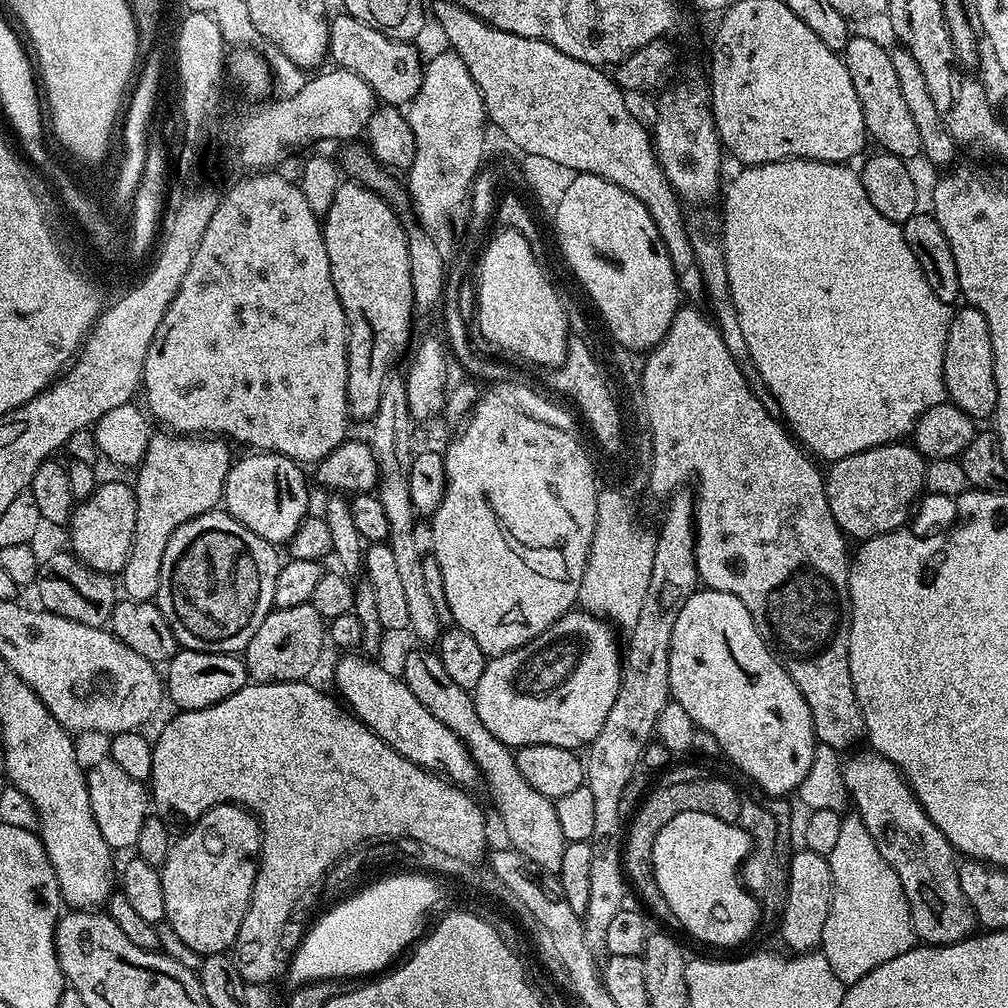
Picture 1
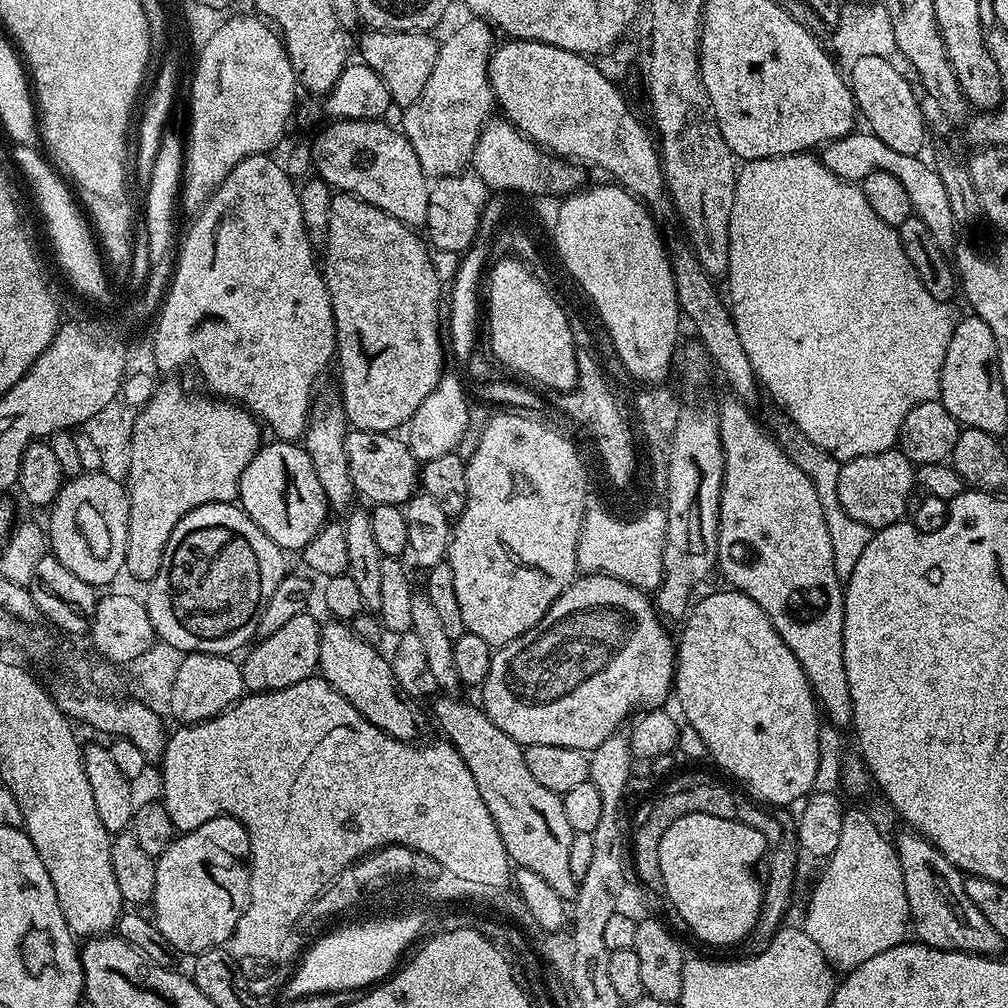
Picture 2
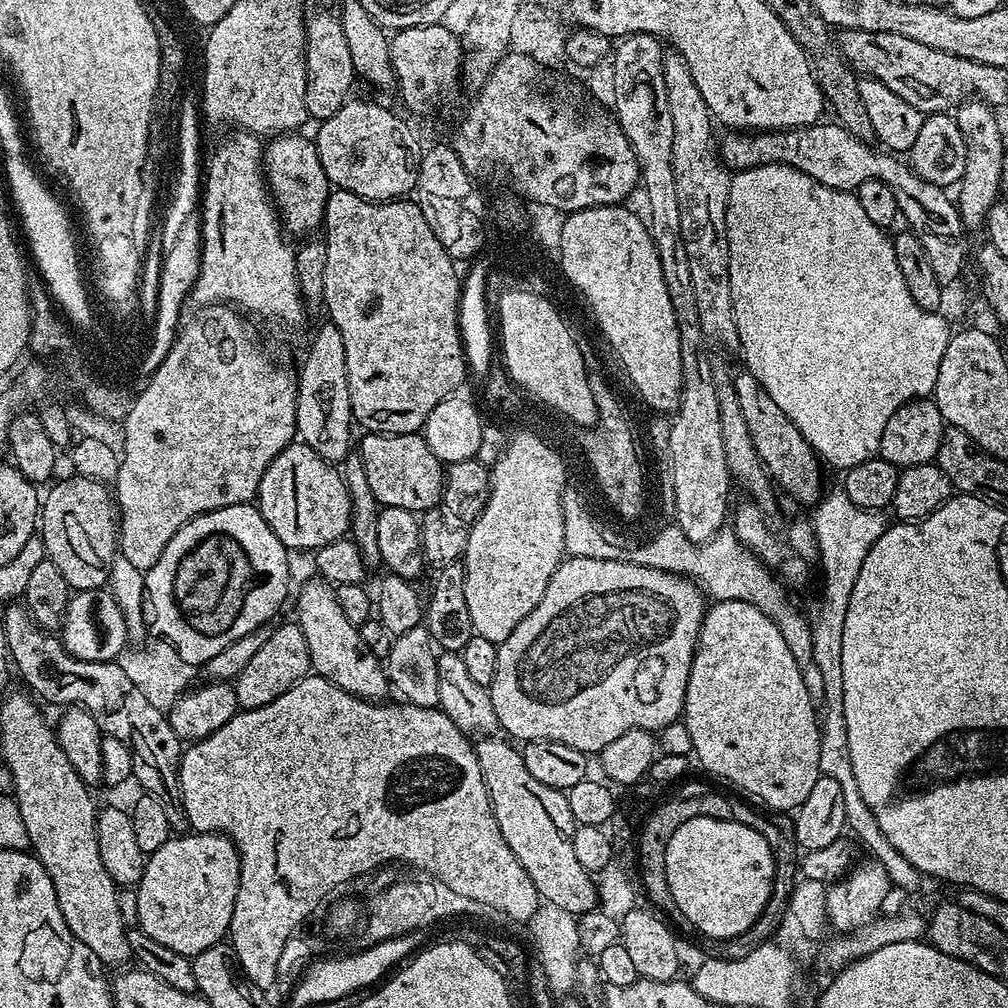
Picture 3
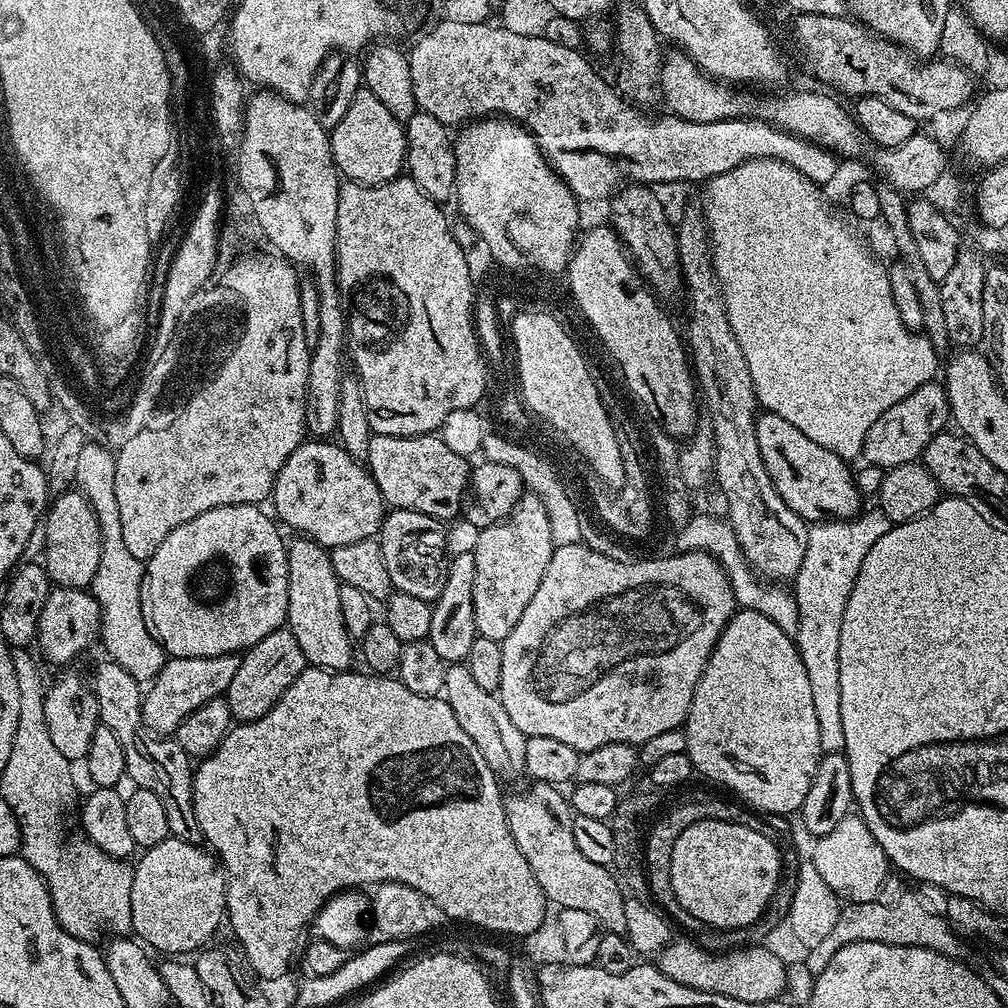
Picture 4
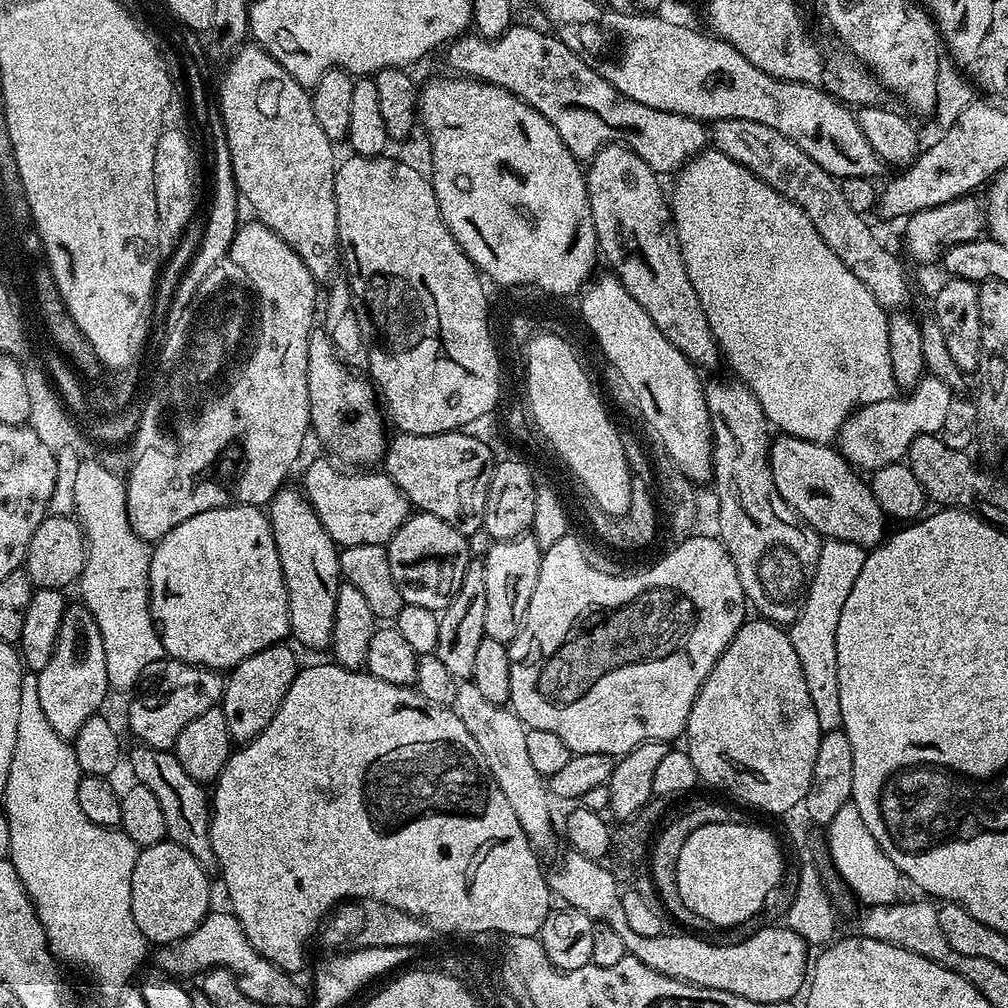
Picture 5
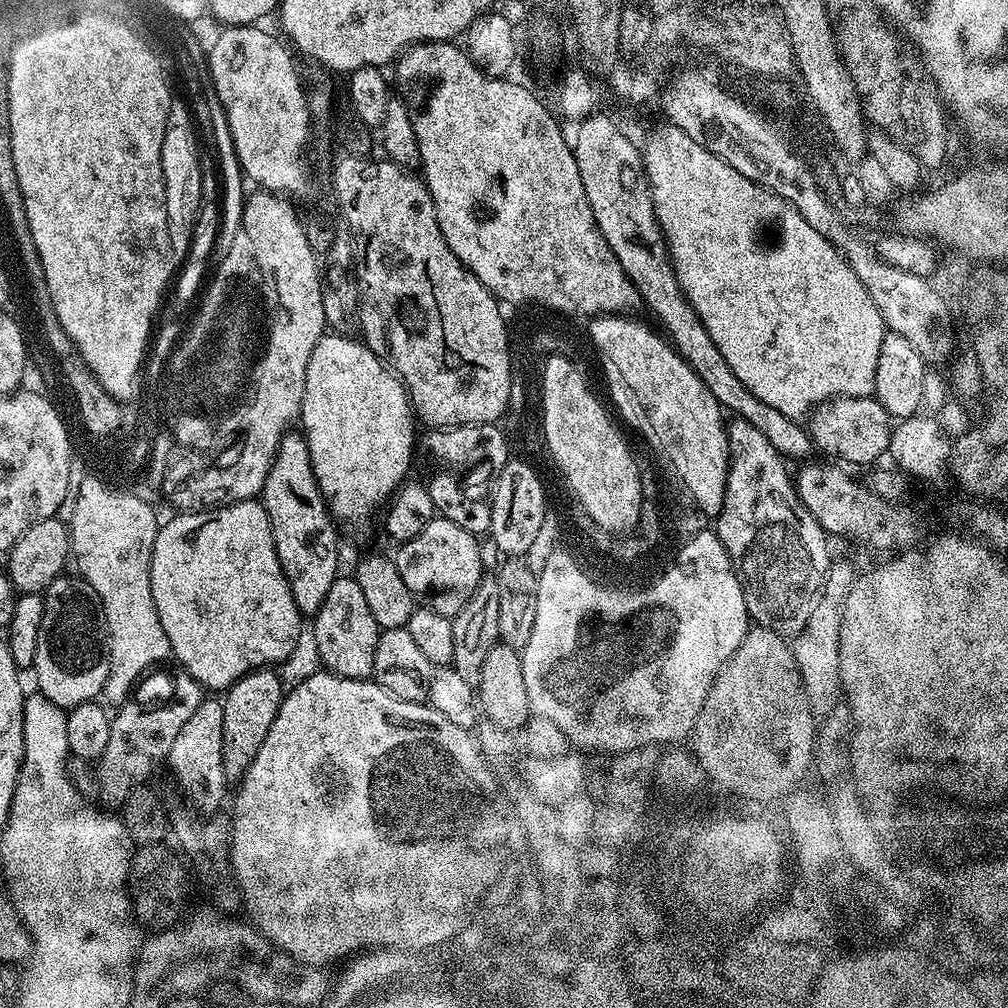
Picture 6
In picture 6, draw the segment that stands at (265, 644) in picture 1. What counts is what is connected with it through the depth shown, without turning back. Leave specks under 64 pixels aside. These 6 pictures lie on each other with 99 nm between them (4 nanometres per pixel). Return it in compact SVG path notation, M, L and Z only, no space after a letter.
M271 667L258 668L255 672L238 678L223 693L222 703L222 770L224 779L228 782L239 782L244 777L250 762L254 762L254 754L258 754L258 746L266 742L266 734L278 714L280 704L286 695L286 688L280 685L280 680L275 676Z

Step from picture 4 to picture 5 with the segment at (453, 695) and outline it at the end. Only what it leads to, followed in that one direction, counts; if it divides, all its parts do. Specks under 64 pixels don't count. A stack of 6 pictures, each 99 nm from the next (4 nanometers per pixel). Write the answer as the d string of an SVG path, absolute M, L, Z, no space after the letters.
M471 682L455 685L454 710L458 718L462 718L462 726L466 726L474 742L478 742L478 750L482 750L482 758L486 758L486 766L490 766L490 774L494 774L498 790L506 794L506 802L510 802L510 807L518 817L518 826L522 826L532 847L537 850L550 847L556 840L556 832L552 829L553 801L545 777L540 776L530 763L530 749L526 747L528 729L524 723L517 718L511 707L489 702L478 686Z

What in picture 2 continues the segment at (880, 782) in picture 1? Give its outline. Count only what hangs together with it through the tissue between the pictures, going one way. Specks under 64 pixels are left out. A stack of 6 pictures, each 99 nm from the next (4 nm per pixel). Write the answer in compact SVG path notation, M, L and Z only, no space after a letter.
M904 830L900 837L895 837L894 847L902 866L902 878L906 882L910 924L919 943L929 944L932 948L941 948L947 952L973 952L979 956L999 956L1005 951L1003 948L1006 948L1006 942L1000 937L998 930L994 930L994 926L986 922L982 910L978 910L978 906L974 906L970 898L966 898L965 877L960 869L955 868L929 840L911 830Z

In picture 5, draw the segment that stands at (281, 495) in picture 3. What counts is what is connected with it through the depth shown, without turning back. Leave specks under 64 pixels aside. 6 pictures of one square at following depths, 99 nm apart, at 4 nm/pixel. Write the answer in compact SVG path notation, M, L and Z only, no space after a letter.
M324 458L314 461L304 474L302 490L305 496L339 547L387 545L402 522L408 519L411 504L387 473L345 469Z

